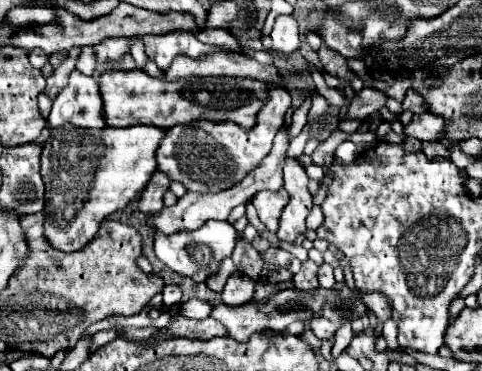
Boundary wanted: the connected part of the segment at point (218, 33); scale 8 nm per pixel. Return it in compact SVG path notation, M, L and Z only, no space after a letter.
M206 27L202 31L196 31L194 33L198 41L202 43L208 43L208 45L222 45L222 47L228 47L230 51L238 53L240 51L240 45L236 43L236 39L230 35L228 29L216 29L216 27Z

